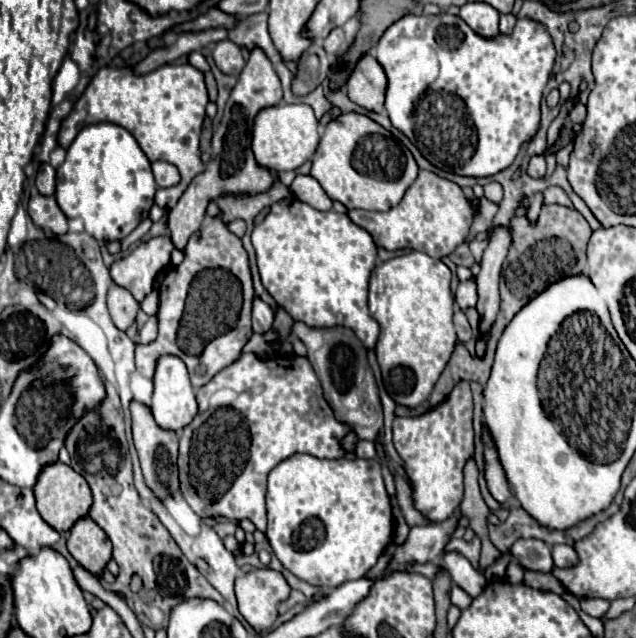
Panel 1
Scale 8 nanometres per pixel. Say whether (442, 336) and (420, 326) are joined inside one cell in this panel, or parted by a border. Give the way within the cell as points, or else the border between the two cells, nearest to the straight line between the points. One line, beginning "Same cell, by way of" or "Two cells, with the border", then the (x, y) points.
Same cell, by way of (431, 330)

